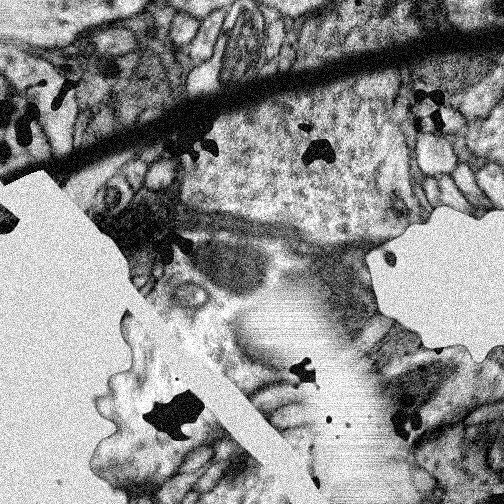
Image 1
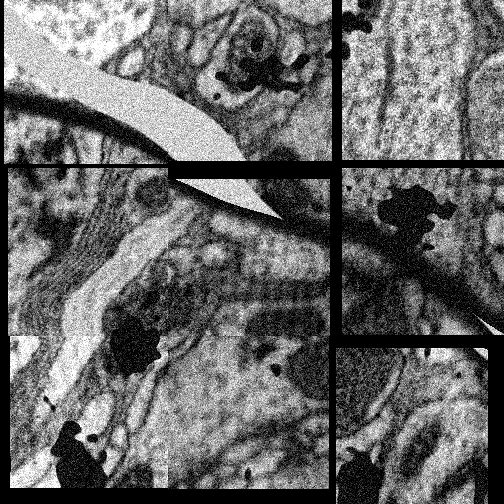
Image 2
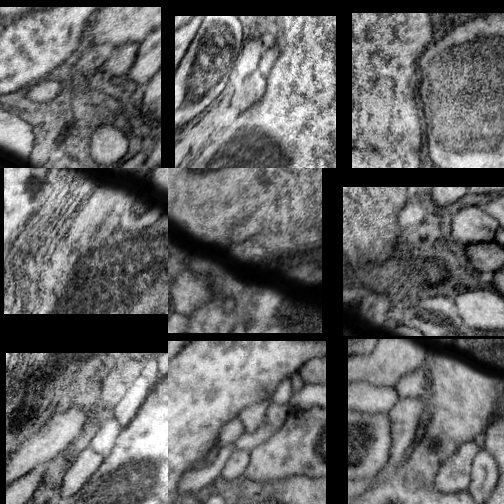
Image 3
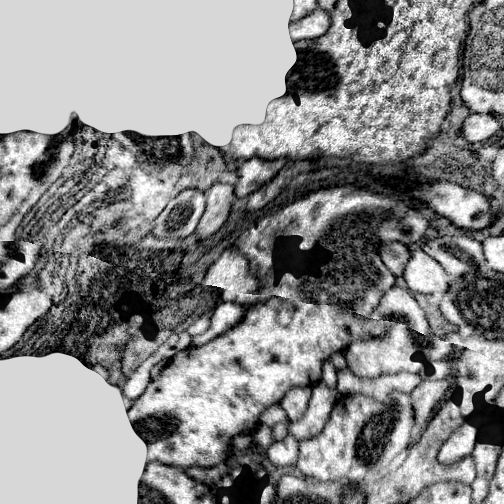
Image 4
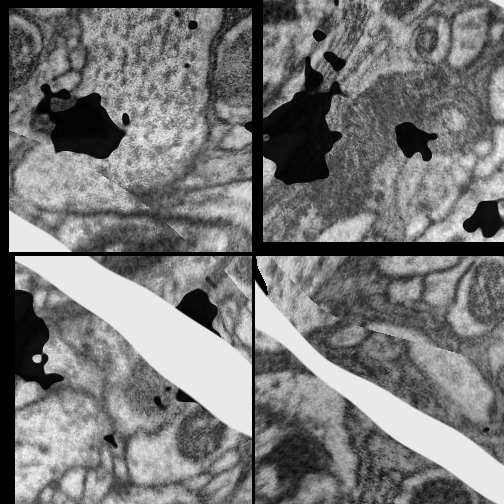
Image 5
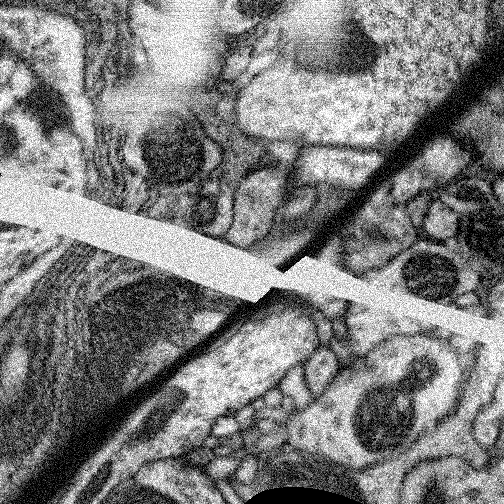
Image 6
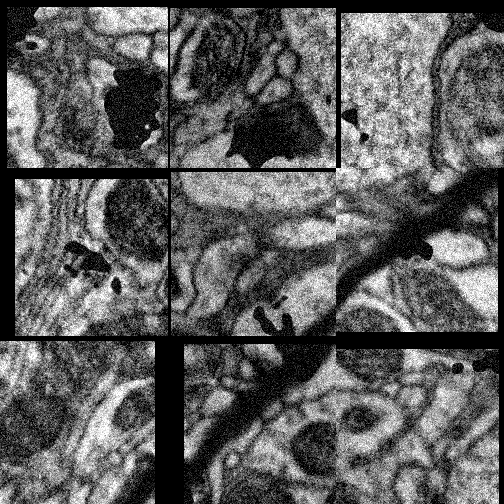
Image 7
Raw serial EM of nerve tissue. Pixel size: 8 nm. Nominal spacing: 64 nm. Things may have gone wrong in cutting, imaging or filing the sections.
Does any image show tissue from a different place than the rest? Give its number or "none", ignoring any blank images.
none

